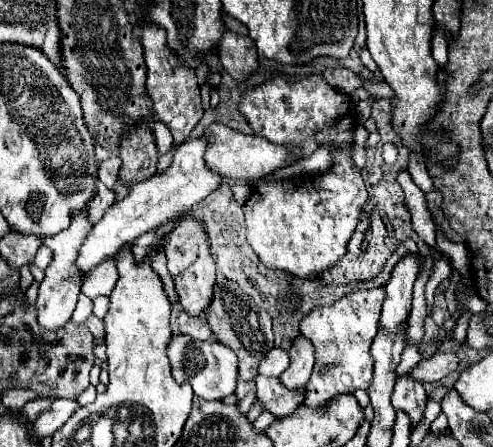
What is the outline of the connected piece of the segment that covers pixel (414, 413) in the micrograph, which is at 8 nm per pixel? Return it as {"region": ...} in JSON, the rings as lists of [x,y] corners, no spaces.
{"region":[[[403,375],[403,377],[397,377],[391,403],[397,411],[403,411],[403,413],[409,415],[411,429],[415,429],[423,421],[427,395],[425,395],[423,385],[415,383],[415,381],[411,381],[409,377]]]}

